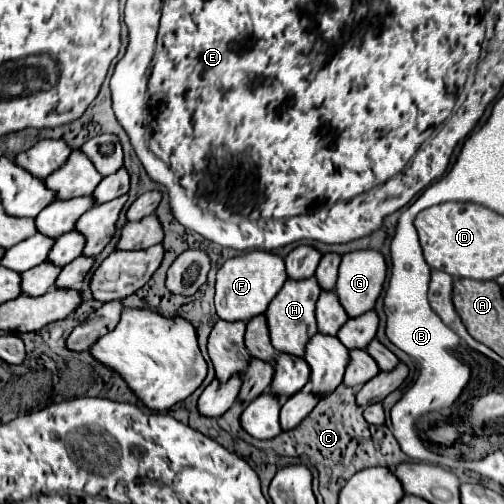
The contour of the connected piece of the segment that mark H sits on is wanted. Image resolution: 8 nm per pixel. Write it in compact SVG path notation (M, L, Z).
M305 278L305 282L293 282L287 280L283 290L273 298L269 304L269 310L265 312L269 332L271 332L271 344L279 352L303 356L307 340L317 332L317 322L315 322L315 302L319 298L321 288L317 286L317 278Z

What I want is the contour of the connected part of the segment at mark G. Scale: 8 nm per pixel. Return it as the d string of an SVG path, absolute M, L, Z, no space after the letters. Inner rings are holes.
M355 250L343 256L335 292L351 318L375 306L385 278L387 262L379 250Z

